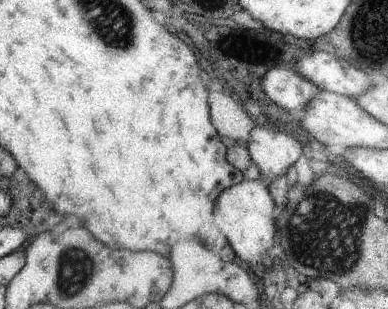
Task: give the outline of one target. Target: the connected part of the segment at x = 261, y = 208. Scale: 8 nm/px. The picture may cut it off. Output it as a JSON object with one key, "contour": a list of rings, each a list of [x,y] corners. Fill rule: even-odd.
{"contour":[[[260,178],[242,179],[241,183],[225,188],[215,199],[213,221],[223,233],[226,245],[233,250],[235,257],[239,257],[248,264],[258,263],[269,271],[277,262],[271,255],[267,255],[267,251],[273,247],[277,238],[273,211],[274,201]]]}

